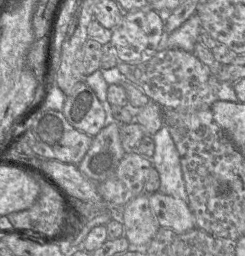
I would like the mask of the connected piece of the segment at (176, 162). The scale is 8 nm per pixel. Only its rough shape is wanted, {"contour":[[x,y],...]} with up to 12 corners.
{"contour":[[166,125],[151,158],[158,192],[188,202],[180,157]]}

